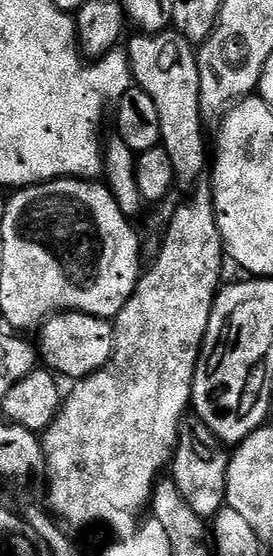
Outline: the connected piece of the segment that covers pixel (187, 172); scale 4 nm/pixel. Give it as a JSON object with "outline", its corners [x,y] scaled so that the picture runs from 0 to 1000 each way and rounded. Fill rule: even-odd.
{"outline":[[[513,56],[495,63],[502,67],[462,81],[484,144],[509,160],[535,164],[535,171],[549,171],[549,178],[564,178],[564,192],[579,192],[579,223],[593,227],[586,261],[608,279],[623,279],[623,293],[645,317],[641,331],[714,335],[736,324],[733,309],[747,304],[747,293],[769,286],[766,263],[758,268],[747,257],[755,221],[733,207],[722,90],[707,76],[685,74],[667,61],[641,56]]]}

